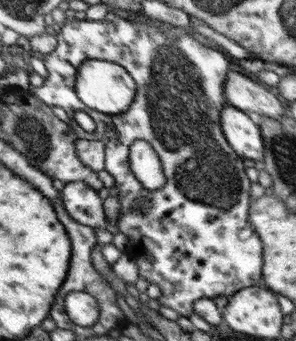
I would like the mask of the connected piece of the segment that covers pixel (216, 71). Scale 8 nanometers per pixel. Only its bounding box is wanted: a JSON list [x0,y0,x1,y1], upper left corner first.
[26,16,262,318]

